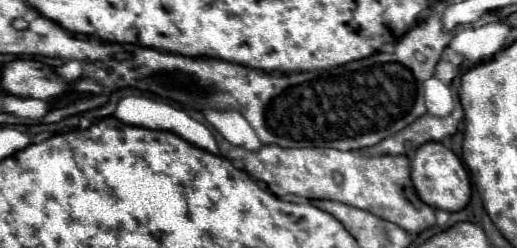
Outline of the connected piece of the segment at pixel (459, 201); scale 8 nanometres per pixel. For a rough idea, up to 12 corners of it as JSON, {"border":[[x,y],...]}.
{"border":[[438,142],[420,146],[412,182],[422,202],[460,212],[470,178]]}

